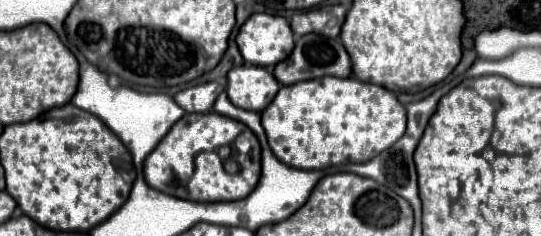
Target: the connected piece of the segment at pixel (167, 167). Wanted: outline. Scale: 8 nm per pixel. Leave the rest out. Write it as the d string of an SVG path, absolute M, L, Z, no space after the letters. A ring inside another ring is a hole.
M185 113L171 129L169 133L159 141L159 145L153 149L153 153L145 159L143 175L149 187L167 193L177 195L189 201L237 201L247 197L261 173L261 147L257 137L251 133L251 129L235 119L229 119L219 113Z

